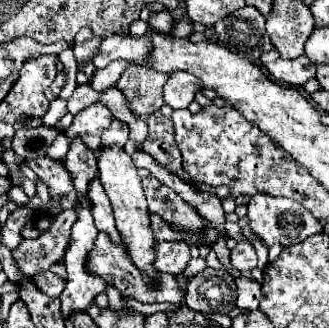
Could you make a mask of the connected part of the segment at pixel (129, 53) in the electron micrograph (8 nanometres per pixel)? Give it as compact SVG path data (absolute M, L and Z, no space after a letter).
M107 36L101 40L99 50L91 58L95 68L105 68L113 60L131 60L141 62L149 54L149 38L133 38L133 36Z

